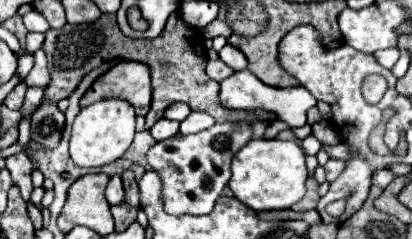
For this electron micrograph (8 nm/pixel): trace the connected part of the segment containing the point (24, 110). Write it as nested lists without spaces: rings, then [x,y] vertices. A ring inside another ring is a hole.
[[[29,88],[27,94],[25,94],[25,102],[23,102],[21,110],[19,110],[21,118],[29,118],[37,110],[41,100],[43,100],[43,90],[41,88]]]

